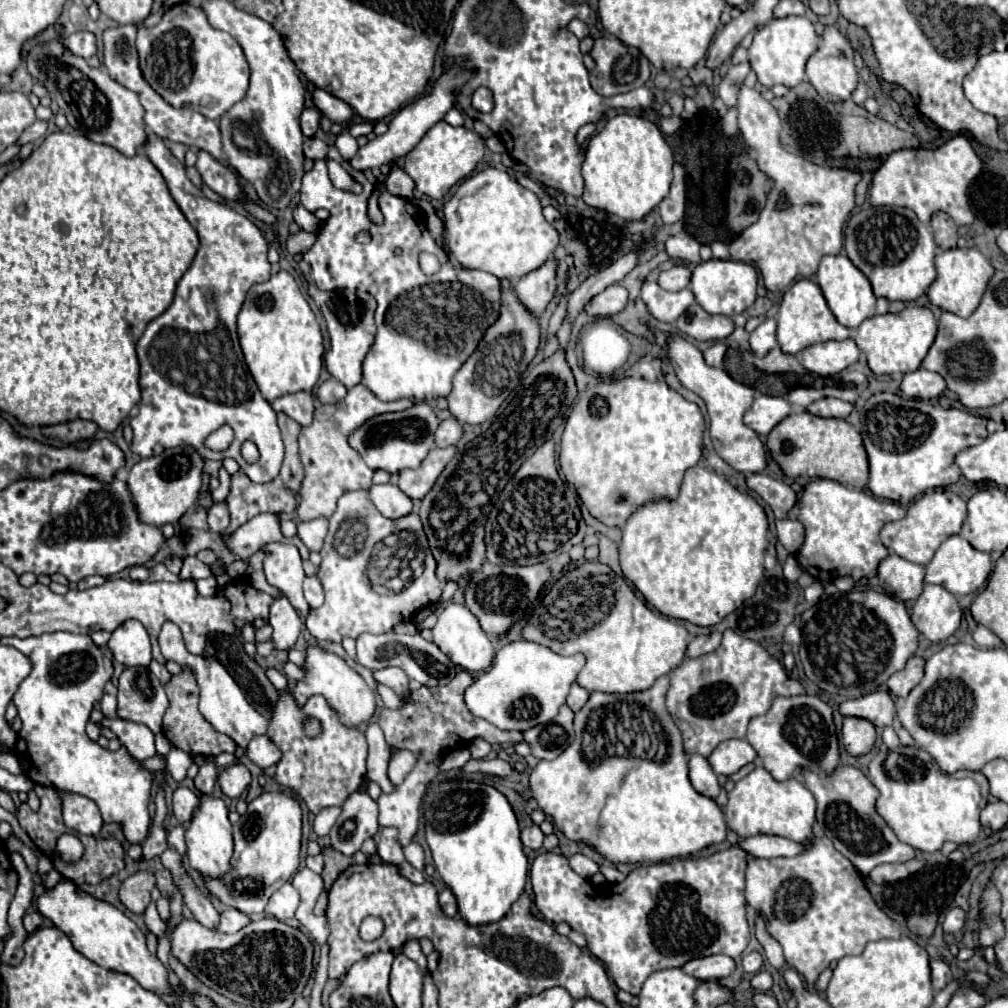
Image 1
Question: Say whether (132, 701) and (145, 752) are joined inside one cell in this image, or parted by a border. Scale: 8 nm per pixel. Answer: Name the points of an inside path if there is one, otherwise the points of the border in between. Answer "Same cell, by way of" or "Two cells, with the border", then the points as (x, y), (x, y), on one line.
Two cells, with the border (115, 717), (116, 719), (120, 718), (130, 722), (137, 722), (138, 724), (145, 724), (155, 735)

